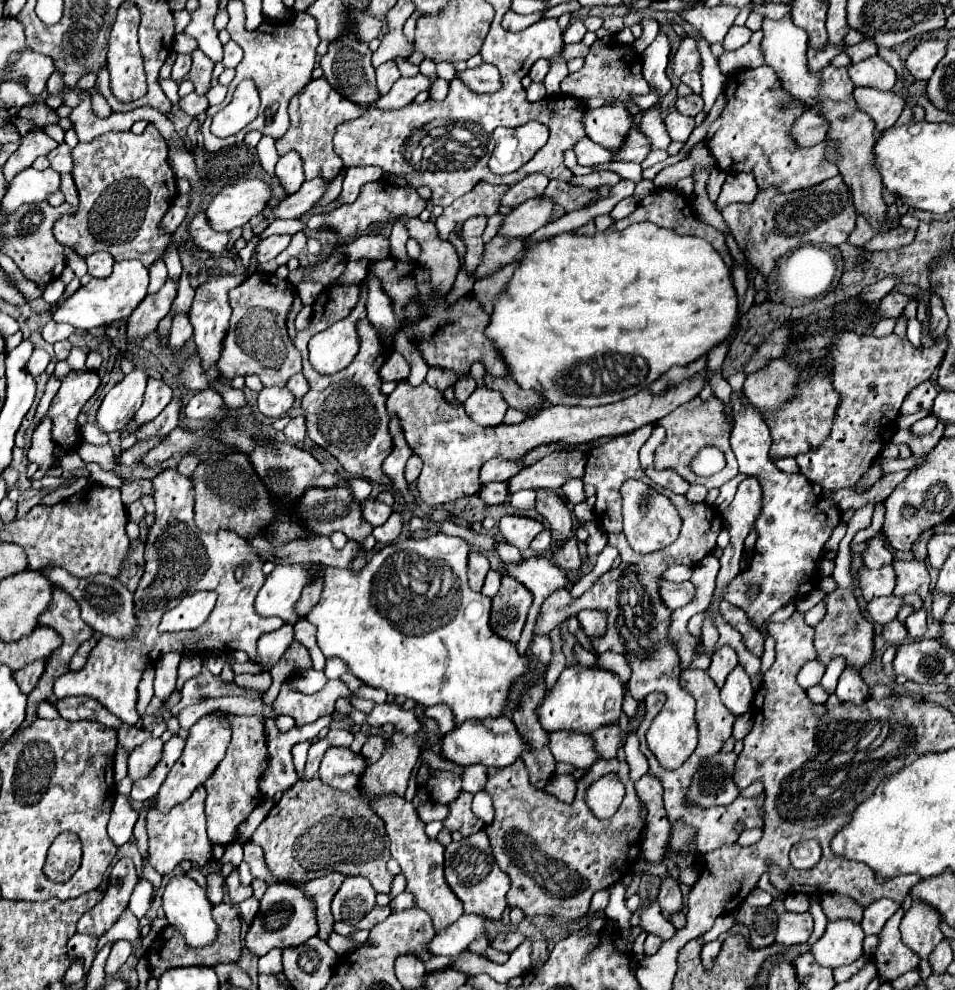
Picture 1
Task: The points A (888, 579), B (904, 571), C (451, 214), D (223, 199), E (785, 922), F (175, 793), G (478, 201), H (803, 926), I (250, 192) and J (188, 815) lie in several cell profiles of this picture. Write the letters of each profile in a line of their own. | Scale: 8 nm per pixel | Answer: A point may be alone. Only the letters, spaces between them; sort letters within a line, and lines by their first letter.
A
B
C G
D I
E H
F
J

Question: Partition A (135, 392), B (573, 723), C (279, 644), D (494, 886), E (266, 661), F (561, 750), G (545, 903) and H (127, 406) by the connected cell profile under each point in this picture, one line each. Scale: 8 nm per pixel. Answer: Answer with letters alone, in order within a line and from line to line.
A H
B
C E
D
F
G

